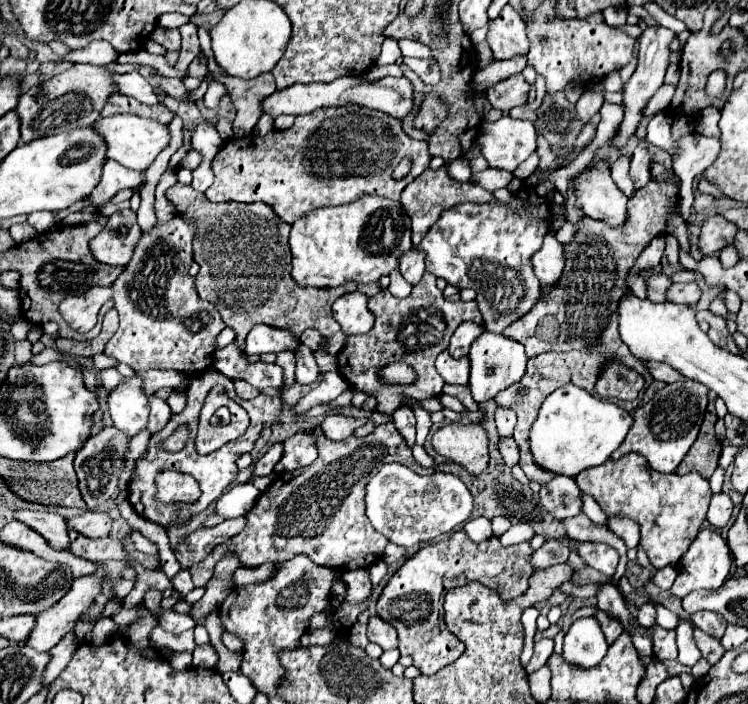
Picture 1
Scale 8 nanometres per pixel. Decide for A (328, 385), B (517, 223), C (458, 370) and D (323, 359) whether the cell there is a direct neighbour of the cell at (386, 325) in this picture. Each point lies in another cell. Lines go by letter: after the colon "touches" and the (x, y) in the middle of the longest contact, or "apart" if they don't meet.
A: touches (343, 377)
B: touches (479, 311)
C: touches (435, 361)
D: touches (337, 362)

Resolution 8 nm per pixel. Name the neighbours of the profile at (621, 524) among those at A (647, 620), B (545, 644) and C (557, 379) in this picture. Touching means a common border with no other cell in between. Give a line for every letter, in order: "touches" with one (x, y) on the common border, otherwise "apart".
A: apart
B: apart
C: apart

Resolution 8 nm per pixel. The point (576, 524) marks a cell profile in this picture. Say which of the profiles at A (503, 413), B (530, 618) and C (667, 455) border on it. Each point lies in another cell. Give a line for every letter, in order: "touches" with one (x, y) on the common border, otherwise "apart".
A: apart
B: apart
C: apart

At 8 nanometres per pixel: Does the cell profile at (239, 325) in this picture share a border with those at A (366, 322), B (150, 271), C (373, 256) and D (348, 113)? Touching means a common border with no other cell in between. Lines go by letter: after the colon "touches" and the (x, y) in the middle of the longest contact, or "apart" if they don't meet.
A: touches (332, 310)
B: touches (209, 302)
C: touches (308, 286)
D: touches (248, 202)

